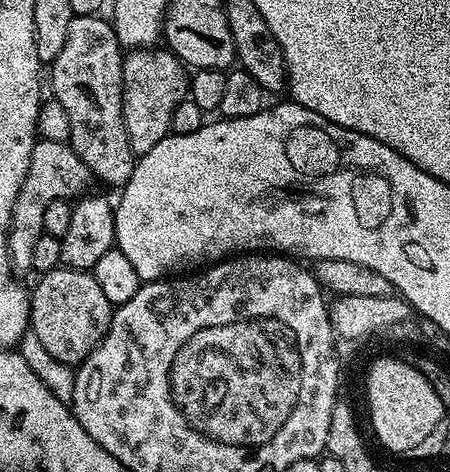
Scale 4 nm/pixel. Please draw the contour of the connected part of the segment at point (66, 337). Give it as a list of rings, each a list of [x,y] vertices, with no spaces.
[[[57,267],[39,274],[38,280],[30,289],[30,331],[58,363],[78,367],[104,340],[114,307],[98,287],[98,279],[83,269]]]

